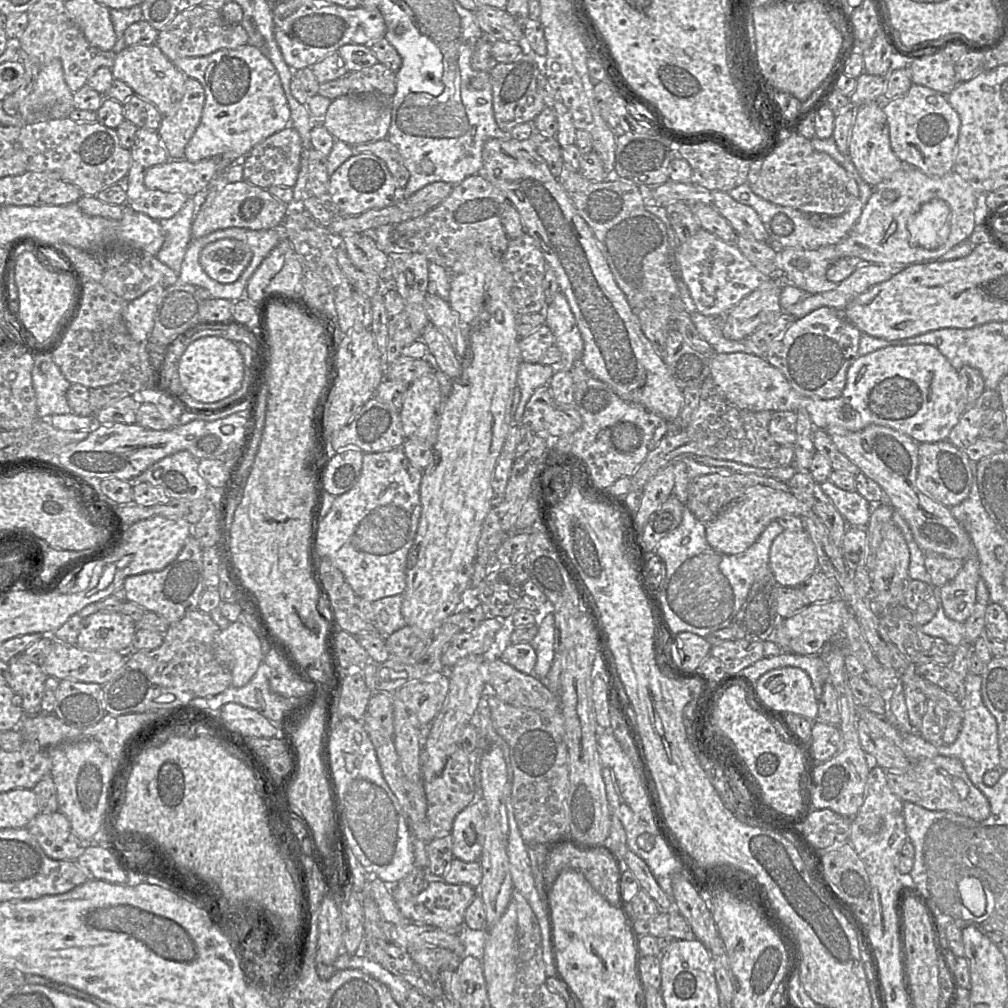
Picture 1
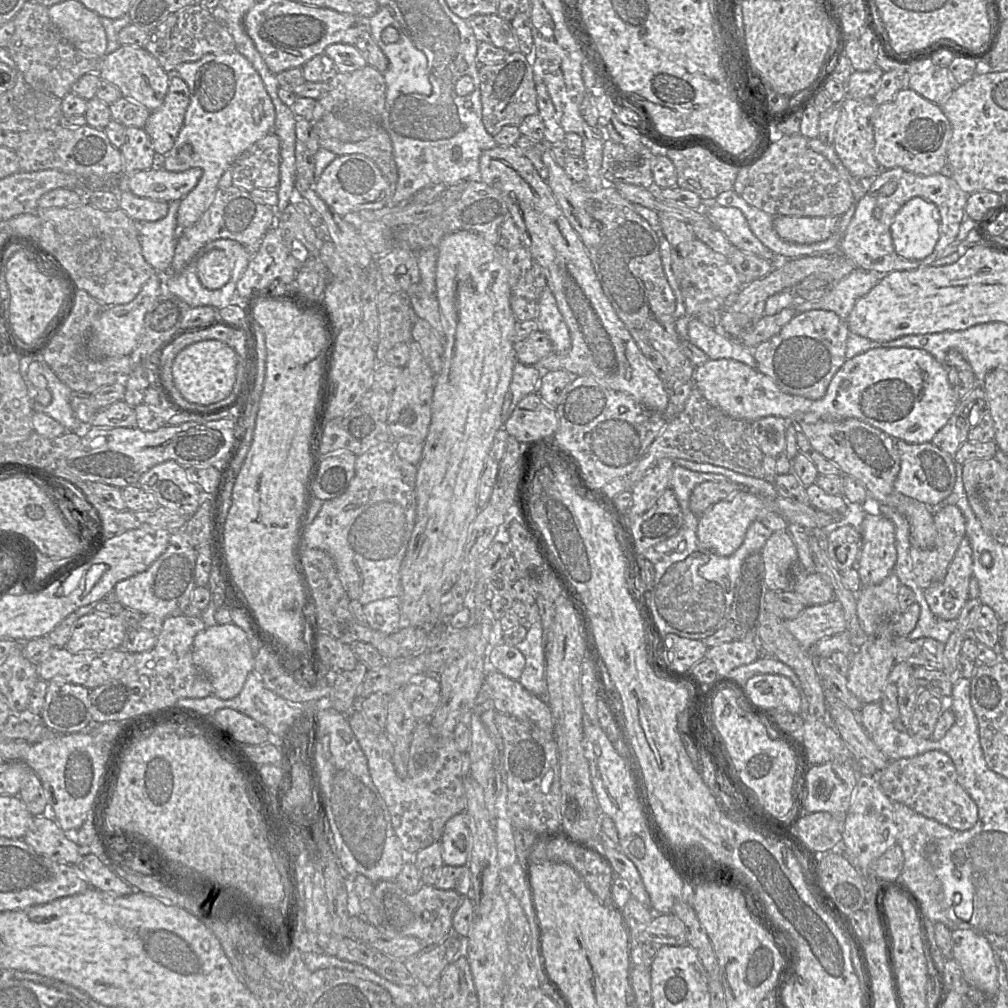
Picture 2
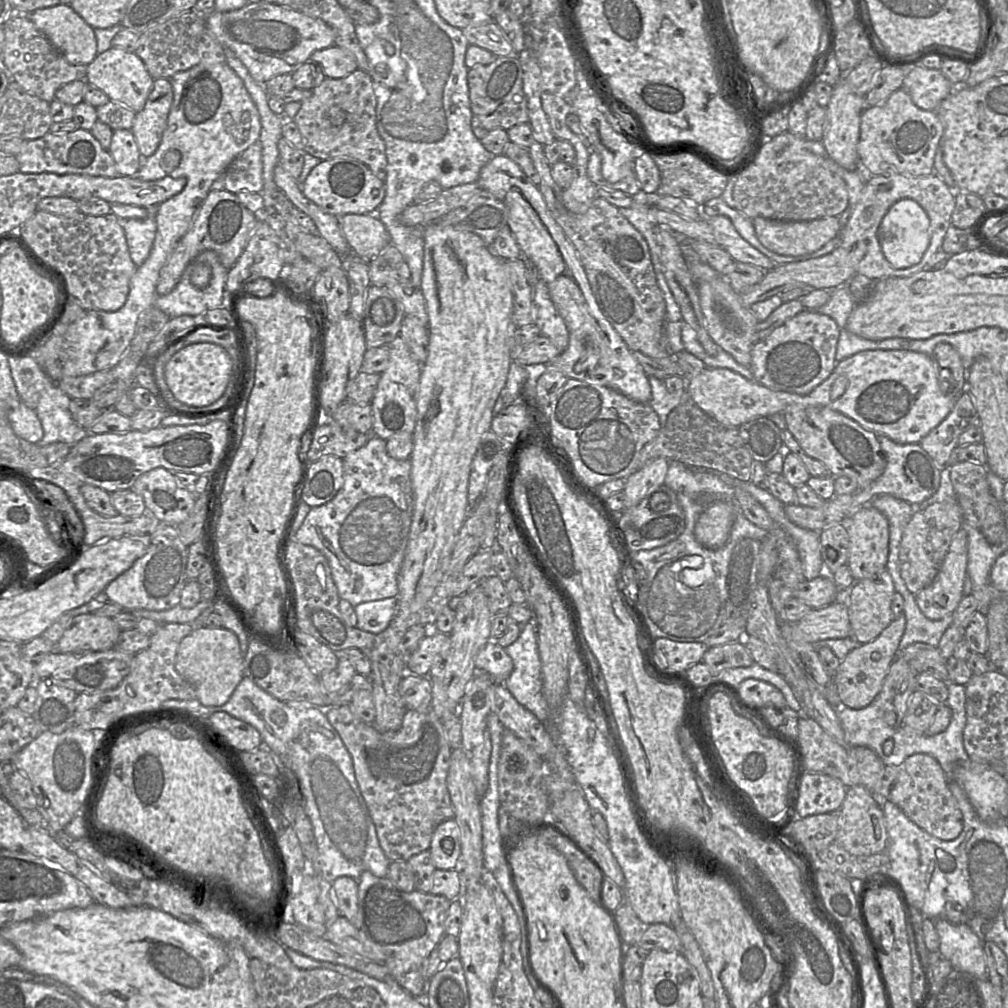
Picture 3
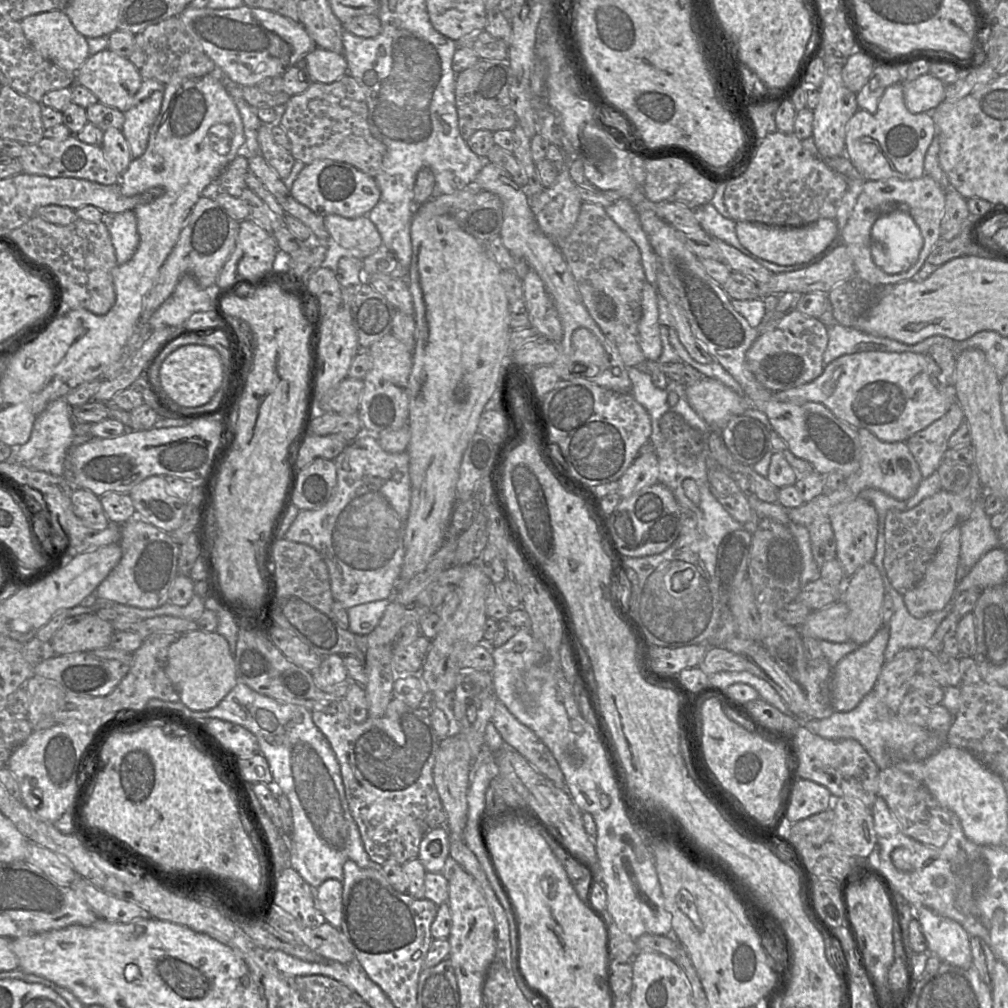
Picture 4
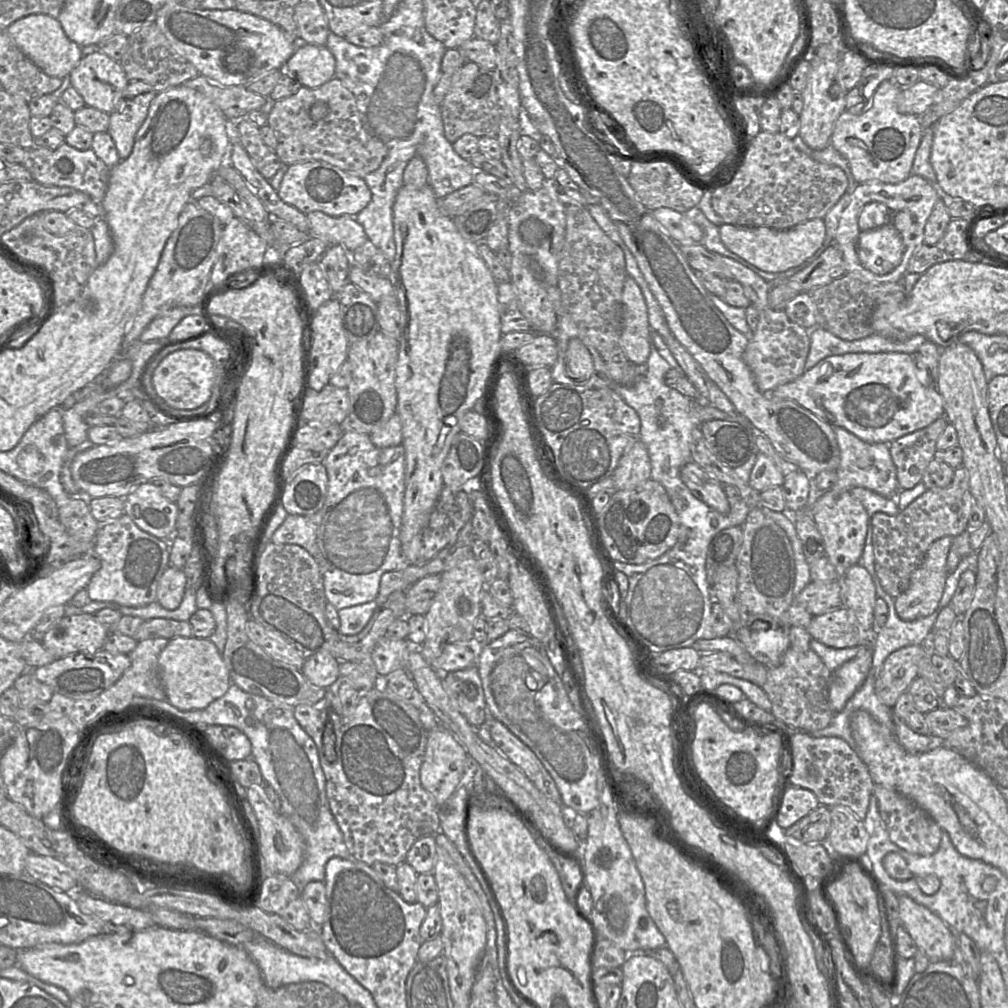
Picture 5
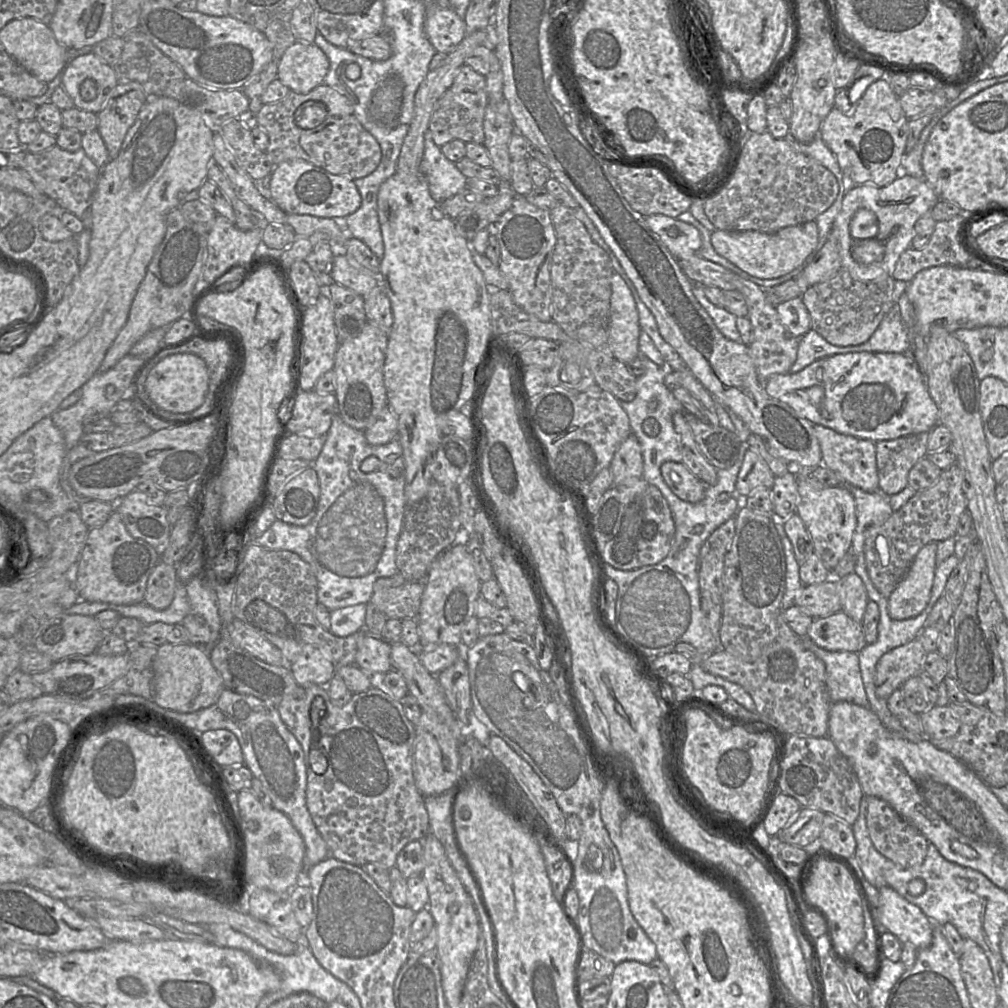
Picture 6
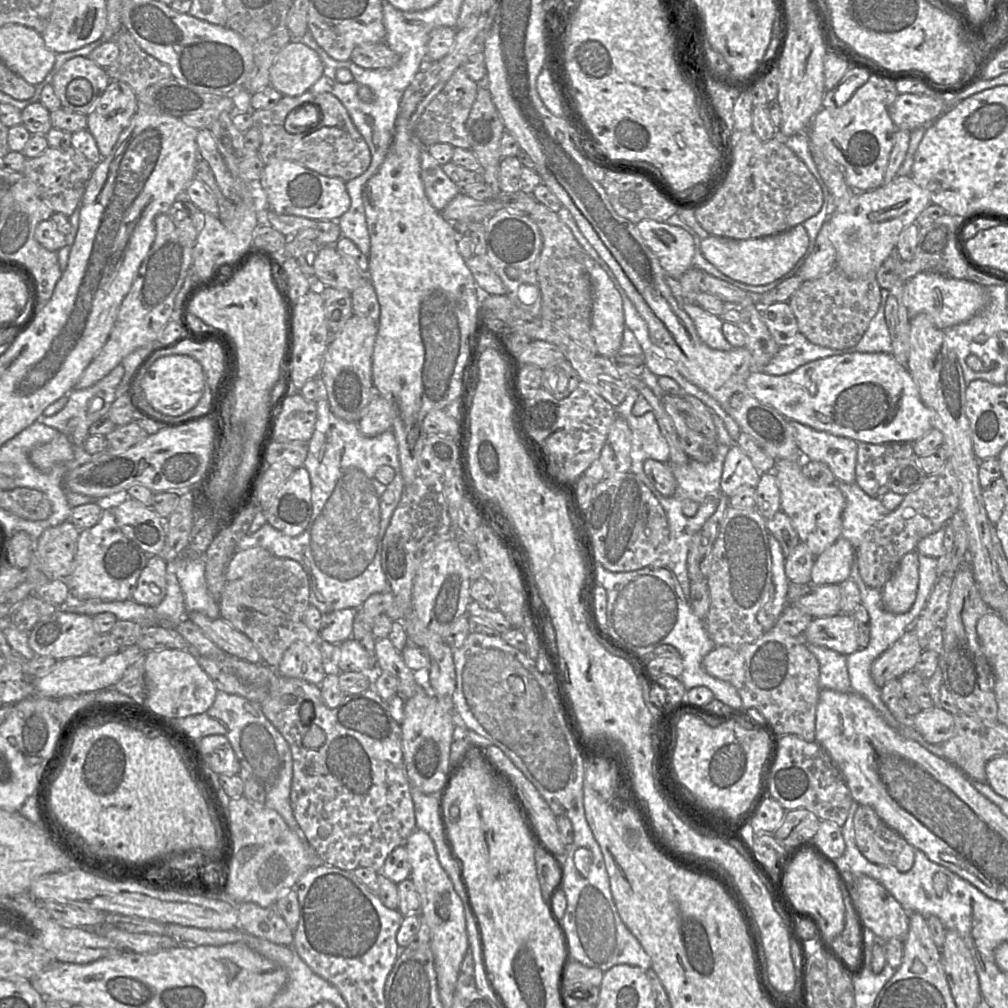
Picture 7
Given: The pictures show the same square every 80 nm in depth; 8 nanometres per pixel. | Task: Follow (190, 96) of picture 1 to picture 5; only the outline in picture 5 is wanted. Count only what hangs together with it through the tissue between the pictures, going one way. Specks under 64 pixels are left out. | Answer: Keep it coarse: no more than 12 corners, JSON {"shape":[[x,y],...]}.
{"shape":[[129,81],[109,113],[121,160],[132,152],[157,91]]}

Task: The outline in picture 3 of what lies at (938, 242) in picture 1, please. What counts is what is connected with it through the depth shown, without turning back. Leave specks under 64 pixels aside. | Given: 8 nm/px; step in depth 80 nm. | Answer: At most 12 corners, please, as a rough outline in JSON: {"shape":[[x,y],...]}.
{"shape":[[912,199],[883,217],[878,240],[895,269],[920,262],[930,220]]}

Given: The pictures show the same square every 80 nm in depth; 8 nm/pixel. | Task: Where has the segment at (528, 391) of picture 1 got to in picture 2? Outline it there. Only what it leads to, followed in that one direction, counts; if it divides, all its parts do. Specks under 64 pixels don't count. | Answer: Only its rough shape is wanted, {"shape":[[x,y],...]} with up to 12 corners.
{"shape":[[515,363],[503,422],[523,398],[537,393],[538,368]]}

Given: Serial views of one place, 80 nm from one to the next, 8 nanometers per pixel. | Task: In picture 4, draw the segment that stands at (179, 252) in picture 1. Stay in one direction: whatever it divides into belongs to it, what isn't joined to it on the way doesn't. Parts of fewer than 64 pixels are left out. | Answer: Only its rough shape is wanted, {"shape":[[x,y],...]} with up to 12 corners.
{"shape":[[134,212],[104,215],[118,265],[139,244]]}

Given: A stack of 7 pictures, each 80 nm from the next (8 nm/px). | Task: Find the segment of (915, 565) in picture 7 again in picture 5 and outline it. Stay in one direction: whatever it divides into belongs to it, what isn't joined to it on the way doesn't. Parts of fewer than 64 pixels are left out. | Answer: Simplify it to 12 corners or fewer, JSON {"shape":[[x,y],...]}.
{"shape":[[951,536],[934,541],[908,588],[895,598],[900,619],[936,611],[949,575]]}

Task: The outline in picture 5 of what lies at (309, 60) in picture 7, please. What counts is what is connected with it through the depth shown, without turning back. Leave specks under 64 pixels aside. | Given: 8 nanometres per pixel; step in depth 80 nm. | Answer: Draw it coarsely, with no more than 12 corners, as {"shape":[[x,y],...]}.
{"shape":[[299,41],[280,70],[302,87],[335,77],[327,47]]}

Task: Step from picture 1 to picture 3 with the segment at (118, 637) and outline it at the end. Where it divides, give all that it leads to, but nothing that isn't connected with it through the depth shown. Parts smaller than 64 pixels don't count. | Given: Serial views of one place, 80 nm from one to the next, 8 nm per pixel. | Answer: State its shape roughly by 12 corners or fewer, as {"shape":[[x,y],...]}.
{"shape":[[75,616],[57,642],[62,653],[114,648],[113,618]]}

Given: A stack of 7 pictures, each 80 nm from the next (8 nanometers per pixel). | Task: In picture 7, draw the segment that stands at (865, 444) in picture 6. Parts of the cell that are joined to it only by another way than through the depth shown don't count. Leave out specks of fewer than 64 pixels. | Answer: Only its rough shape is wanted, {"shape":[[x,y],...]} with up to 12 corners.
{"shape":[[794,423],[804,456],[856,480],[858,442]]}

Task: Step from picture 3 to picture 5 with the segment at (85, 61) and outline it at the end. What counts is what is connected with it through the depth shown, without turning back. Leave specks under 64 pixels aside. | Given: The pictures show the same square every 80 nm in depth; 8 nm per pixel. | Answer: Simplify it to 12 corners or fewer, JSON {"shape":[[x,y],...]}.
{"shape":[[31,14],[7,27],[45,74],[63,79],[83,57],[57,18]]}

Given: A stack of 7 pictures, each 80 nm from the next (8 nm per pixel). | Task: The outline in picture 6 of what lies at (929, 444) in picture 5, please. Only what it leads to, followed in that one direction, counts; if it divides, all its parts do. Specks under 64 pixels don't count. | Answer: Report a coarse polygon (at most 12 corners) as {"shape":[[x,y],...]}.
{"shape":[[930,432],[875,443],[879,492],[908,486]]}

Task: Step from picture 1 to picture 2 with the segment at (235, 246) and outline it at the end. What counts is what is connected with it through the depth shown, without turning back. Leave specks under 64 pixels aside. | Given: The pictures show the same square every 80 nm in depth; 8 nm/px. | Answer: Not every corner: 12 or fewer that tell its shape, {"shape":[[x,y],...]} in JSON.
{"shape":[[213,249],[197,261],[197,275],[208,289],[231,279],[234,262]]}

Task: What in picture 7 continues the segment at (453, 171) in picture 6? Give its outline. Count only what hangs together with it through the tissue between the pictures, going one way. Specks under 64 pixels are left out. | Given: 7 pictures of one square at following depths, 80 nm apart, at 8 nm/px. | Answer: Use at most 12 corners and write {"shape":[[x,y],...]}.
{"shape":[[422,146],[420,175],[439,212],[461,189]]}

